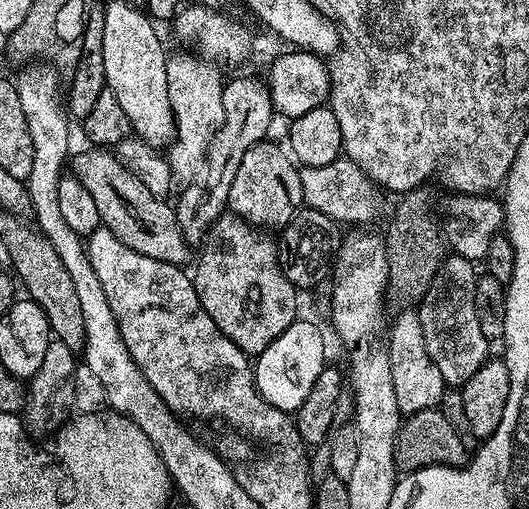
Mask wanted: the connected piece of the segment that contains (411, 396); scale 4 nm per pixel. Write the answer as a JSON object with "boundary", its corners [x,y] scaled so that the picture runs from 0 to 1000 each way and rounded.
{"boundary":[[[762,605],[749,617],[750,633],[741,633],[732,654],[735,703],[739,705],[739,745],[747,752],[747,792],[754,792],[760,813],[790,811],[802,804],[832,798],[834,778],[845,762],[830,721],[807,690],[807,674],[796,640],[796,619],[786,605]]]}

